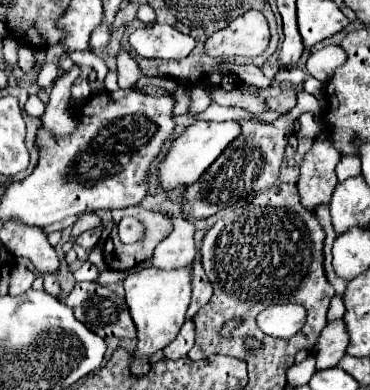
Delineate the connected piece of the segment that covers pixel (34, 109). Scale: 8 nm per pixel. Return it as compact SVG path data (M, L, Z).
M29 96L27 102L25 102L25 112L33 118L41 118L43 112L45 112L45 104L41 102L39 96Z

